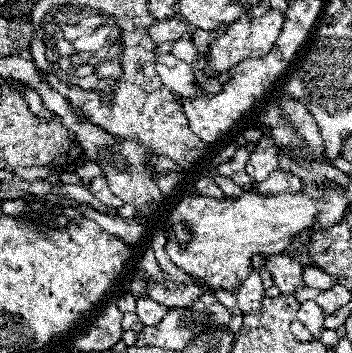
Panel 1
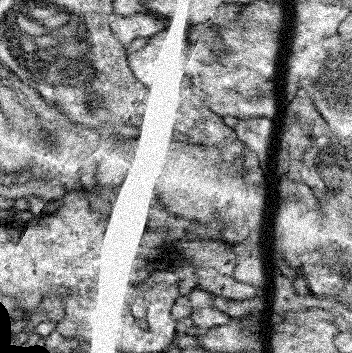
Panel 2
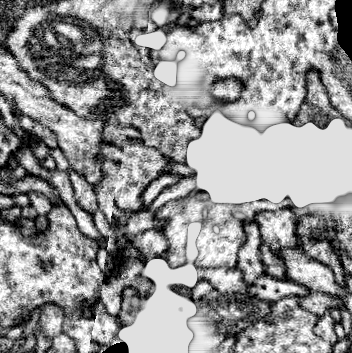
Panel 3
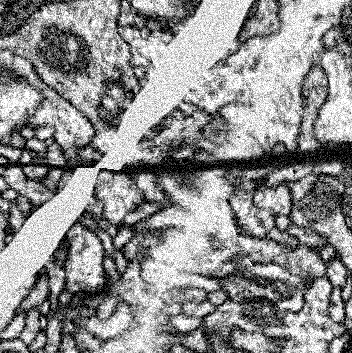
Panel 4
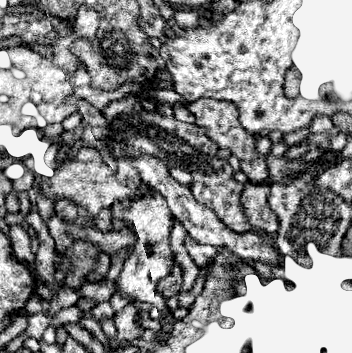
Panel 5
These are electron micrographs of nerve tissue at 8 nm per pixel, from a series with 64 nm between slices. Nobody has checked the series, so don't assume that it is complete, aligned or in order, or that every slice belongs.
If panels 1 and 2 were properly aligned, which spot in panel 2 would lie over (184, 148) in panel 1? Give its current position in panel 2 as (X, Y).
(197, 123)

